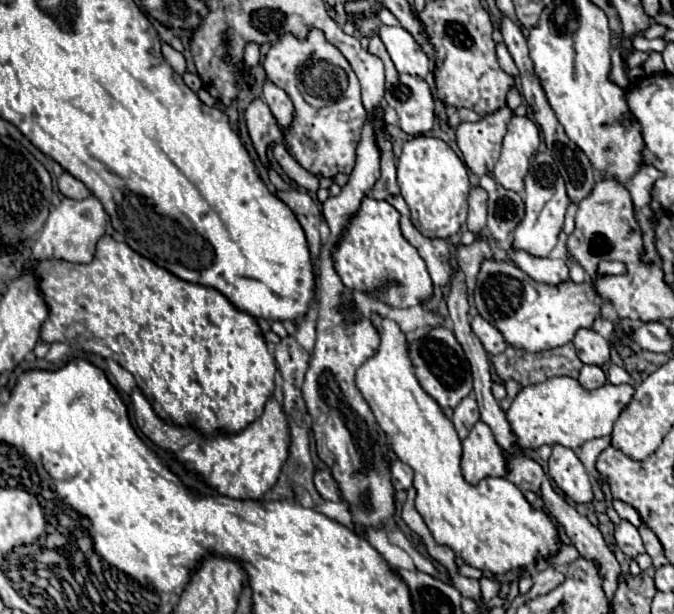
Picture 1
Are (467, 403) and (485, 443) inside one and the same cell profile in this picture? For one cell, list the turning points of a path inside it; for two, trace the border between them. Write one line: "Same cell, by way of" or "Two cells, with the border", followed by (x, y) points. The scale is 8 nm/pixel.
Two cells, with the border (461, 441), (465, 440), (468, 437), (468, 434), (470, 433), (470, 430), (474, 427), (474, 424), (476, 424), (476, 422), (479, 422), (481, 419)

